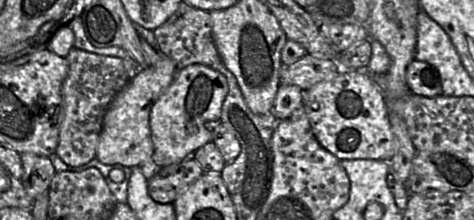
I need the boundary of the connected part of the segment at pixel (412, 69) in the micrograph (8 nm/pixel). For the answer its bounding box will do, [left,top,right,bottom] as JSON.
[406,60,442,98]

